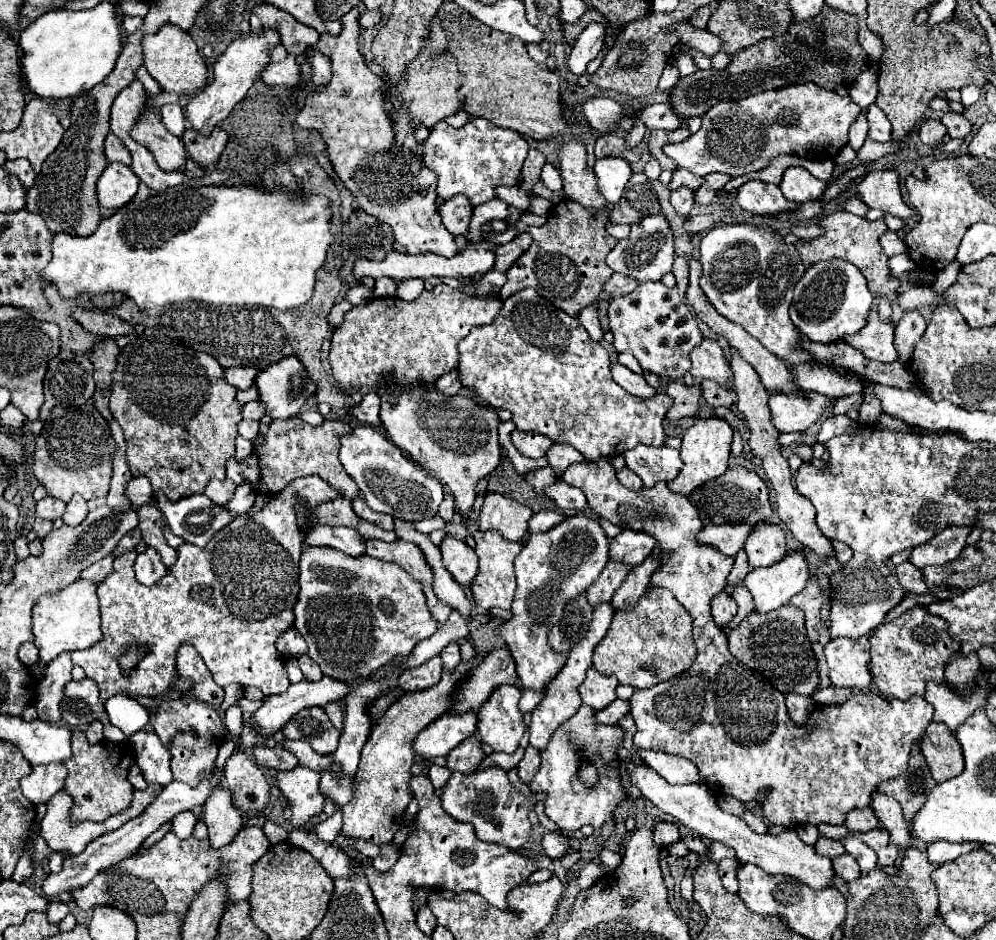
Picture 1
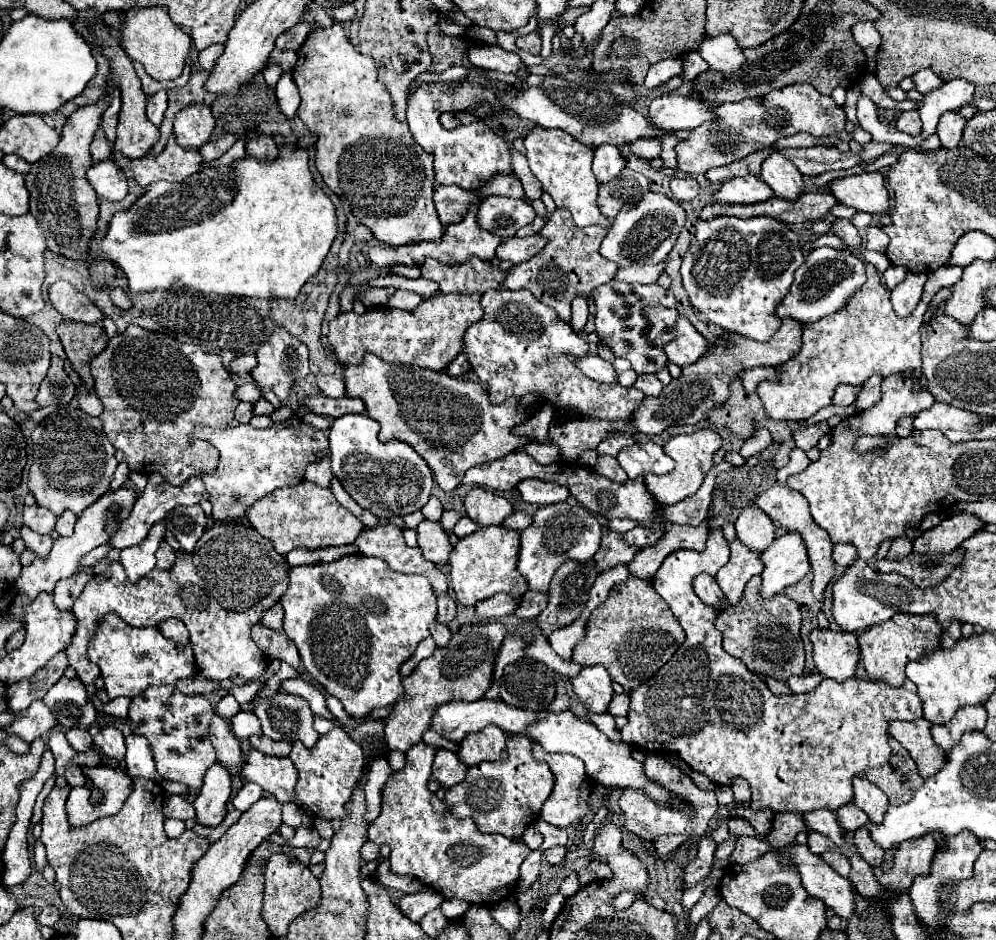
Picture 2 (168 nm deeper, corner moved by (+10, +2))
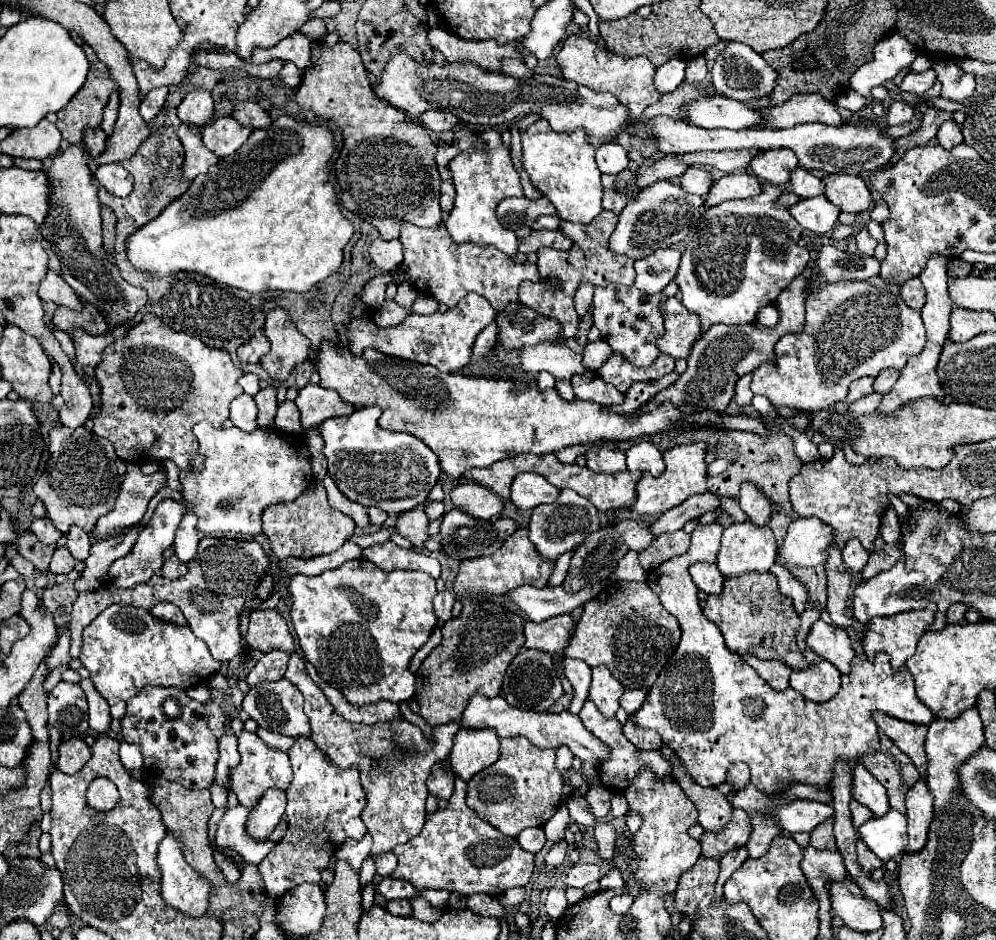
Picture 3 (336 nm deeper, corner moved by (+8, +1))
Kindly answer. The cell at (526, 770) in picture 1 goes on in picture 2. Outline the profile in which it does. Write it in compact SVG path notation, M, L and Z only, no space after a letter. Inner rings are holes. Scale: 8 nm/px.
M508 735L508 759L496 763L472 765L466 779L446 791L446 803L458 819L472 817L482 833L500 833L508 839L520 837L528 823L540 819L540 809L554 787L554 775L548 763L536 761L532 741L524 735Z

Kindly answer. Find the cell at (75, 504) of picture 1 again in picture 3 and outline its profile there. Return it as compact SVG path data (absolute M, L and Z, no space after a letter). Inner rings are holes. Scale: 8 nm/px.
M70 526L68 534L66 534L66 548L70 550L70 554L78 560L86 560L88 558L88 550L90 550L90 538L88 534L80 528L80 526Z

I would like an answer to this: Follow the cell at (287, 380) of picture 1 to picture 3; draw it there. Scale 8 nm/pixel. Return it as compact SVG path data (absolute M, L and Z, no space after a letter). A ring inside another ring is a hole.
M276 308L266 316L264 336L270 342L270 352L260 358L260 364L276 384L282 384L296 366L308 360L310 342L296 330L282 308Z

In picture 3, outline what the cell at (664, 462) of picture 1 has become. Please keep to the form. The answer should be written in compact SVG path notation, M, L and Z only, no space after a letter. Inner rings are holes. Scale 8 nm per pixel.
M636 442L626 450L626 462L630 472L650 472L652 476L660 476L664 472L662 452L652 442Z

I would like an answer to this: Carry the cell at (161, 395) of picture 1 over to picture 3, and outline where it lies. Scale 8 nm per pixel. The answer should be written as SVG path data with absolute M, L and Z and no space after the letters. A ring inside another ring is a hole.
M154 316L142 318L142 322L132 326L122 340L106 346L102 362L96 366L94 374L102 386L102 410L94 418L92 430L112 442L120 460L136 464L172 460L180 470L196 472L202 470L204 456L198 450L198 440L192 434L192 426L202 420L222 426L224 420L228 420L230 402L244 392L238 386L242 370L232 364L230 354L208 348L198 338L186 332L176 332Z

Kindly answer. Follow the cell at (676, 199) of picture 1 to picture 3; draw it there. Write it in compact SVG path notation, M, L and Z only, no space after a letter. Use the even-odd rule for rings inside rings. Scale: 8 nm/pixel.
M688 168L682 176L680 176L680 186L682 190L690 192L690 194L698 194L698 196L706 196L710 186L712 186L712 176L708 170L702 168Z

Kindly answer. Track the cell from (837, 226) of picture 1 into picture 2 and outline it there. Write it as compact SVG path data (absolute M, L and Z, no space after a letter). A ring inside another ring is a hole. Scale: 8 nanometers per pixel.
M836 219L832 223L832 229L836 231L836 235L848 245L848 249L858 249L862 243L862 237L858 233L858 229L848 221L848 219Z

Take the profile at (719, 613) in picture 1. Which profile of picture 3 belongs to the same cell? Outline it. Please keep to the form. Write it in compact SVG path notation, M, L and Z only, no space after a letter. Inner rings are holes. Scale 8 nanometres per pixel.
M708 562L692 564L692 566L690 566L690 576L692 576L694 584L696 584L704 594L720 594L720 592L722 592L724 578L722 578L720 570L716 568L716 564L708 564Z

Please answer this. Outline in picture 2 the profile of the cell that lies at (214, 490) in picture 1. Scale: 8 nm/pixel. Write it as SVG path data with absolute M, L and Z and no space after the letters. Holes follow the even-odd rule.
M152 473L148 475L148 485L144 489L144 493L140 495L140 499L136 501L130 517L118 527L118 531L112 535L112 539L108 539L108 545L112 549L126 549L126 547L134 547L138 545L150 531L150 527L154 523L158 523L160 519L164 519L176 505L196 505L200 503L202 499L208 499L208 493L204 489L204 483L200 477L192 477L190 481L186 481L184 485L180 487L174 487L170 485L168 481L164 481L164 477L160 477L158 473Z

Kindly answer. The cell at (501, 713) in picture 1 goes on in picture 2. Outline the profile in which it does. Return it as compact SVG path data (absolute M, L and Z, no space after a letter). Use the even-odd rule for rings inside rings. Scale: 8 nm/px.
M490 725L480 733L470 733L464 737L458 749L458 757L464 765L476 765L482 761L502 761L506 759L506 735L500 727Z

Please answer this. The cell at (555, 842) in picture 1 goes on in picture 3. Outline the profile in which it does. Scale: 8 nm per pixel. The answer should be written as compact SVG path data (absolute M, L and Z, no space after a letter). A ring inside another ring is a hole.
M526 828L520 832L520 836L516 840L526 852L532 852L532 854L538 854L546 842L542 828Z

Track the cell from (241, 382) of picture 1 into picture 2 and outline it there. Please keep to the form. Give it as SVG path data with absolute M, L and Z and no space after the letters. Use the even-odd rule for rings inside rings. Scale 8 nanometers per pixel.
M242 355L230 363L234 373L250 373L256 367L256 355Z

